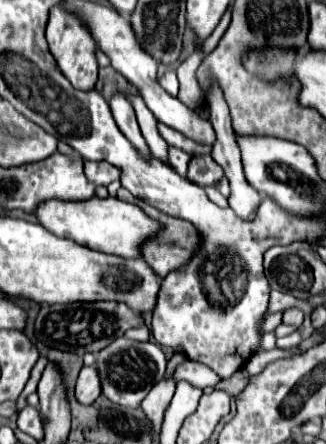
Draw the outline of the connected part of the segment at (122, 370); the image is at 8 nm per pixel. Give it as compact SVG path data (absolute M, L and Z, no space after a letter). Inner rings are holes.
M120 337L112 341L106 349L96 353L96 365L102 377L102 393L116 405L124 405L130 409L140 409L142 399L148 391L164 379L166 373L166 355L162 347L154 341L132 341L128 337Z

